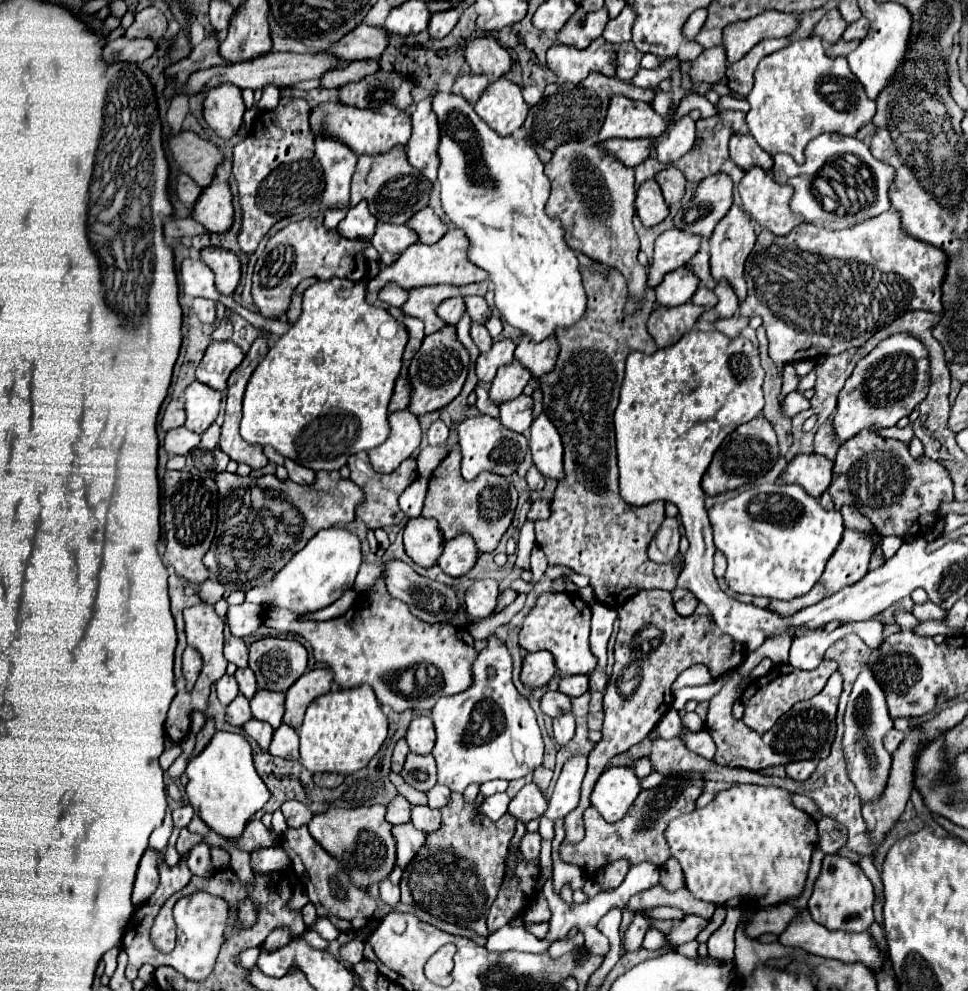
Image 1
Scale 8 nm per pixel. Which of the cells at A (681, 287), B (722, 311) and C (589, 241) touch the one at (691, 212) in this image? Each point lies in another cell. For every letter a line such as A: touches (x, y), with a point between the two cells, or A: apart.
A: apart
B: apart
C: apart

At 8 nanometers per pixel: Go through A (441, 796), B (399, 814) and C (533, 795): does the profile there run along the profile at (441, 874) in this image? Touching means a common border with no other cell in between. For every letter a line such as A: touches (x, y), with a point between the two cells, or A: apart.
A: touches (446, 801)
B: apart
C: touches (512, 815)

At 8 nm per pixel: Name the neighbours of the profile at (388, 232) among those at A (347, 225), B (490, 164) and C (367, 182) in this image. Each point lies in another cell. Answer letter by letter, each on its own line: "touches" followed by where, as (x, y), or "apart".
A: touches (374, 232)
B: apart
C: touches (392, 223)

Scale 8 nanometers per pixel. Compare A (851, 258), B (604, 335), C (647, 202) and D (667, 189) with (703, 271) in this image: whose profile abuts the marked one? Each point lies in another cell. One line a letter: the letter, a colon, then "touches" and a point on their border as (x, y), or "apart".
A: apart
B: apart
C: apart
D: apart

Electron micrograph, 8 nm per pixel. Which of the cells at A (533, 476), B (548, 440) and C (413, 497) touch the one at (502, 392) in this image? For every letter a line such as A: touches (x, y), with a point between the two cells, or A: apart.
A: apart
B: apart
C: apart

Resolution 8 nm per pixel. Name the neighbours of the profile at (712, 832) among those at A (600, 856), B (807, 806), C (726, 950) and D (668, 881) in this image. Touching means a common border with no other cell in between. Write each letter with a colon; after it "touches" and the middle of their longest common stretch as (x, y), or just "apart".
A: touches (666, 829)
B: touches (798, 808)
C: touches (736, 907)
D: touches (681, 869)

